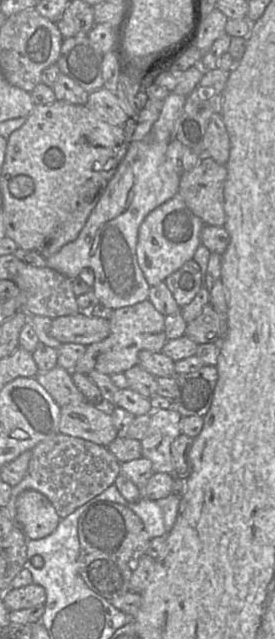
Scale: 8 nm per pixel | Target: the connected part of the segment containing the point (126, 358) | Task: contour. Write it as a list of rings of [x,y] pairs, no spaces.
[[[149,300],[114,310],[109,321],[110,335],[102,342],[86,346],[84,355],[72,372],[88,375],[91,371],[97,371],[108,376],[124,374],[138,365],[138,354],[141,351],[162,352],[168,341],[165,333],[165,317]]]

